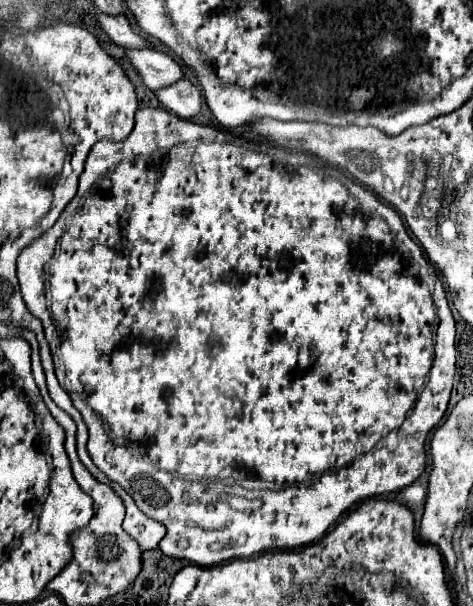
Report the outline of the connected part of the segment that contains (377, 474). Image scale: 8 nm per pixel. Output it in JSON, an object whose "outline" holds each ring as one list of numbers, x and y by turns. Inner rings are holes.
{"outline":[[142,108,142,110,136,112,136,126,134,126,132,134,130,134,124,142,100,140,100,142,96,142,96,144,92,146,90,156,86,158,86,168,84,168,84,172,80,174,78,194,74,196,74,200,66,206,66,210,62,212,62,216,58,218,58,222,50,228,50,232,46,232,40,240,36,240,36,246,30,244,30,246,24,248,22,254,18,256,18,280,20,280,22,296,24,296,24,302,26,302,28,310,30,310,36,318,40,318,42,324,44,324,44,334,46,334,46,340,48,340,48,346,50,346,50,352,52,352,52,360,54,360,54,366,56,366,56,374,60,376,60,380,62,380,62,384,64,384,62,374,64,374,64,366,66,366,66,376,68,376,70,382,72,382,72,390,74,390,74,392,80,392,80,396,84,396,84,400,80,400,78,394,74,394,70,388,66,388,68,394,70,394,70,398,72,398,72,402,74,402,74,406,80,410,80,414,82,414,84,420,86,420,86,426,88,426,88,432,90,432,90,438,88,438,88,452,90,452,92,462,94,462,110,480,118,482,118,484,134,498,136,506,138,506,146,516,150,516,150,518,162,522,162,524,168,528,168,534,166,534,164,540,160,542,160,550,162,550,164,554,174,556,174,558,184,558,184,560,196,562,198,566,204,566,204,568,214,566,214,564,220,564,220,562,226,562,226,560,230,560,230,558,250,558,250,556,256,556,256,554,266,552,266,550,292,550,292,548,298,548,298,546,306,546,306,544,310,544,310,542,314,542,314,540,320,540,320,538,328,532,328,528,330,528,348,508,352,508,354,504,358,504,358,502,362,502,362,500,368,500,368,498,374,498,374,496,386,496,386,494,390,494,390,492,402,490,404,486,412,484,412,482,424,472,424,468,426,468,426,438,428,438,428,434,438,426,438,422,442,420,442,416,444,416,444,412,446,412,446,408,448,408,448,400,450,400,450,392,452,392,452,382,454,382,456,374,456,322,454,318,452,318,452,312,449,308,446,294,444,294,444,286,442,286,443,281,435,267,425,258,423,251,416,246,416,242,412,242,412,238,406,234,398,212,393,210,390,205,380,200,374,192,370,192,368,188,355,181,346,170,340,170,340,168,336,168,336,166,330,166,328,162,320,160,329,168,328,170,333,170,333,168,337,170,338,173,334,173,334,175,330,176,330,174,326,172,326,168,322,168,322,164,318,164,318,160,312,160,312,154,309,154,311,156,302,156,300,150,290,150,290,148,284,148,284,146,282,146,282,148,283,149,280,149,271,144,264,145,262,143,259,144,254,141,248,141,241,136,232,135,229,132,209,125,178,118,178,116,174,116,174,114,170,114,168,110,162,110,162,108],[100,176,104,176,102,182,98,184,98,188,96,188,94,192,88,194,88,188,90,188,96,180,100,180],[360,240,362,240,362,256,354,254,354,244,356,244,358,250,360,250],[111,432,112,436,116,438,116,442,134,442,133,444,125,445,131,445,139,456,134,456,126,446,114,444,110,435]]}

